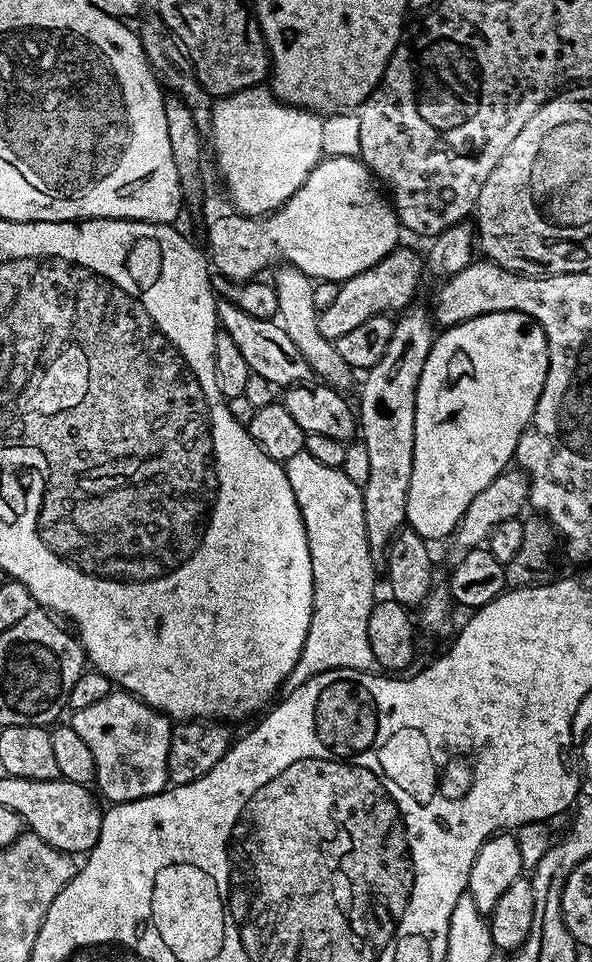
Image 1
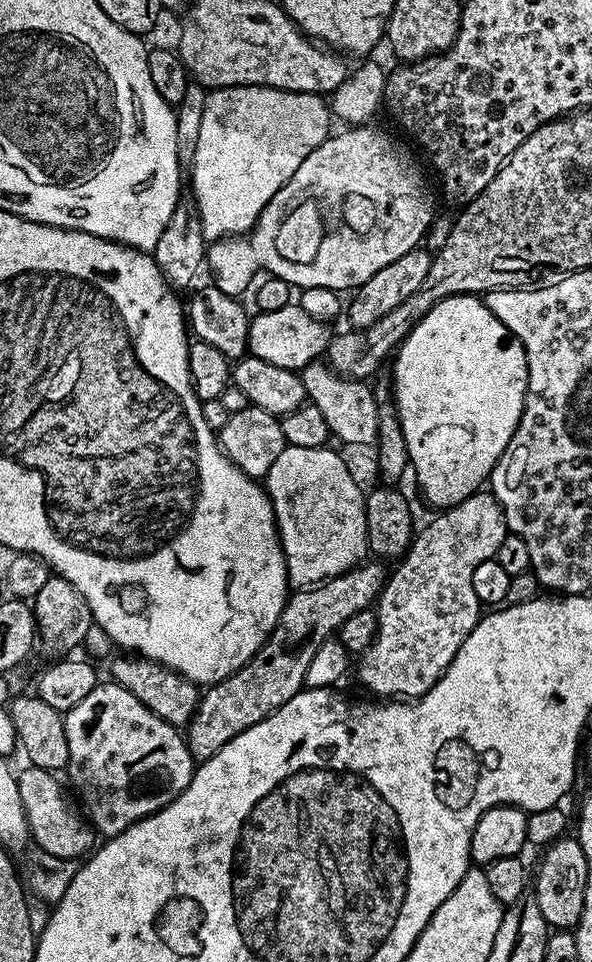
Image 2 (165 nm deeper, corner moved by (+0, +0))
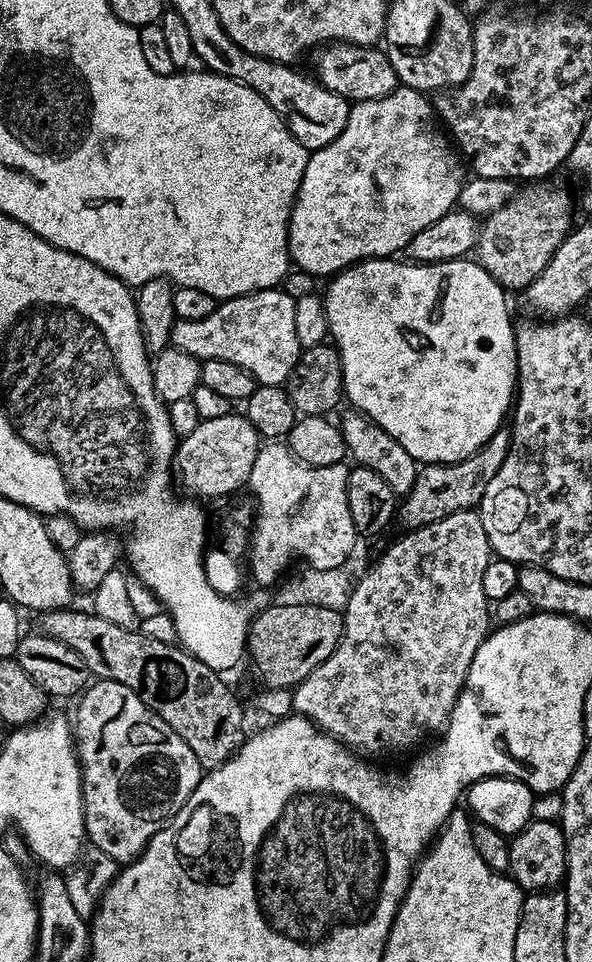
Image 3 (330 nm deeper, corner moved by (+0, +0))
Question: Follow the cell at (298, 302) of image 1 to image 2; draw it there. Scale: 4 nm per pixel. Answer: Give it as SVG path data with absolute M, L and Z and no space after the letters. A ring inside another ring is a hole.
M324 362L307 364L300 372L300 381L304 384L304 395L320 413L326 417L326 426L333 437L344 444L375 445L378 434L378 414L380 405L376 402L376 393L362 380L351 380L328 367Z

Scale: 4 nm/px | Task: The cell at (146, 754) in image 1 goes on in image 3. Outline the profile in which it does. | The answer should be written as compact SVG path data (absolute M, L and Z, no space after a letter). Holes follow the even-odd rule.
M97 679L89 683L79 697L80 705L74 716L74 743L76 756L80 760L80 777L84 787L84 835L87 843L110 858L120 866L129 864L142 854L142 850L182 810L190 794L198 786L202 769L194 750L121 682Z

